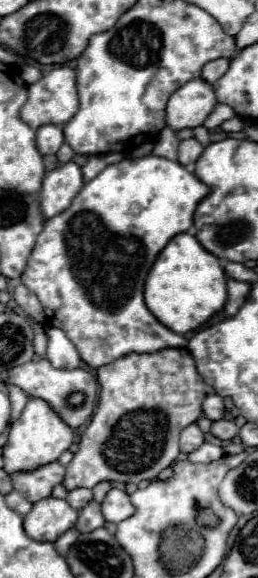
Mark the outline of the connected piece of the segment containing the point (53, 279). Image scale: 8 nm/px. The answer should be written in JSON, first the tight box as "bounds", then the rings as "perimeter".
{"bounds":[21,155,209,369],"perimeter":[[[147,155],[107,165],[95,179],[83,185],[67,211],[47,219],[37,237],[35,249],[29,255],[21,281],[41,301],[47,325],[61,327],[89,367],[97,369],[109,365],[127,353],[155,353],[167,347],[187,347],[187,339],[183,335],[169,331],[147,309],[143,301],[143,287],[147,273],[163,247],[175,235],[193,227],[197,203],[201,203],[207,193],[209,187],[189,173],[179,161]]]}

